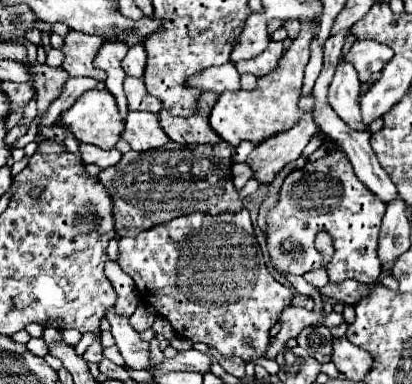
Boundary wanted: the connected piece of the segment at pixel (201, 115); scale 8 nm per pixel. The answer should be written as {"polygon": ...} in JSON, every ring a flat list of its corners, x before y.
{"polygon":[[203,91,197,99,197,109,189,117,177,117,171,115,171,111,161,109,159,111,159,123,169,135,169,139,181,143,181,145,191,145,191,143,219,143,219,135,213,133,209,127,209,113,211,107,215,105,215,91]]}

